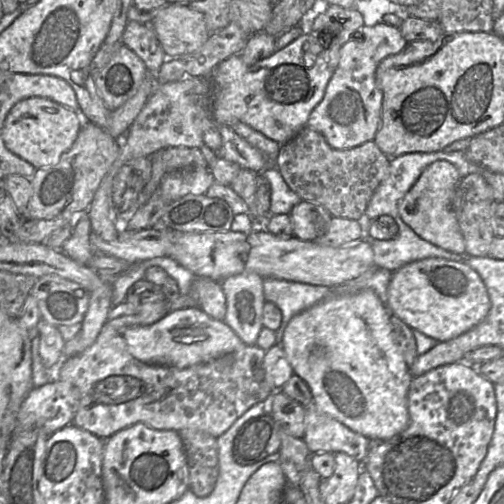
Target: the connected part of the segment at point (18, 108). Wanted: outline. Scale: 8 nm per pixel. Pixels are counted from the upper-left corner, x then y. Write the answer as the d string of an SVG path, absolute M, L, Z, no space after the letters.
M30 97L16 103L2 129L5 146L36 169L56 164L76 140L85 120L74 110L44 97Z

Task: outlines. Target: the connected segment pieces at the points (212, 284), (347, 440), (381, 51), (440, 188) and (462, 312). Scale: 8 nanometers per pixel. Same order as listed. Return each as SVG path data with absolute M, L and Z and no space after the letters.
M196 277L194 285L199 297L199 308L213 319L224 320L226 298L221 282L209 278Z
M313 402L305 408L306 428L303 440L312 454L344 452L357 461L364 462L370 439L321 413Z
M385 22L357 29L342 45L338 66L306 126L321 133L335 149L349 149L373 141L381 125L383 99L376 83L377 66L384 58L401 52L407 43L399 28Z
M437 160L428 165L406 195L399 201L402 220L422 239L457 254L466 254L465 240L453 209L453 198L462 179L449 161Z
M425 258L392 272L387 307L413 330L437 342L446 342L478 325L487 316L491 301L480 275L469 265L443 258Z

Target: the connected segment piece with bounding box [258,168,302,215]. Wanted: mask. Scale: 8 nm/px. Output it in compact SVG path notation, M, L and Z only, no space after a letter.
M269 168L261 173L270 184L270 215L289 214L302 199L285 182L277 168Z

